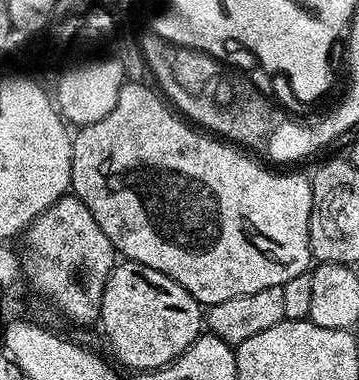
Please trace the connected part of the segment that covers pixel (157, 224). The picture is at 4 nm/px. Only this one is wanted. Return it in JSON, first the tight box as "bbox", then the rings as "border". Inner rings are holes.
{"bbox":[70,82,313,306],"border":[[[124,82],[117,94],[117,106],[113,106],[113,110],[109,110],[109,114],[105,114],[105,118],[101,118],[101,122],[82,125],[74,133],[71,141],[73,170],[71,171],[70,191],[78,200],[85,202],[85,206],[89,206],[89,214],[93,214],[93,218],[97,218],[97,226],[101,226],[101,230],[105,230],[105,238],[109,238],[116,253],[141,266],[161,270],[161,274],[173,278],[173,282],[182,286],[201,306],[229,302],[229,298],[257,294],[257,290],[282,288],[285,282],[289,282],[289,278],[297,278],[297,274],[308,271],[313,264],[309,246],[311,211],[313,210],[313,190],[310,179],[299,172],[287,172],[291,170],[279,170],[279,173],[275,173],[270,172],[267,168],[262,168],[257,161],[250,160],[251,156],[246,151],[224,142],[214,135],[196,130],[186,119],[180,118],[172,111],[168,101],[154,87],[151,87],[152,89],[147,87],[146,83]]]}

